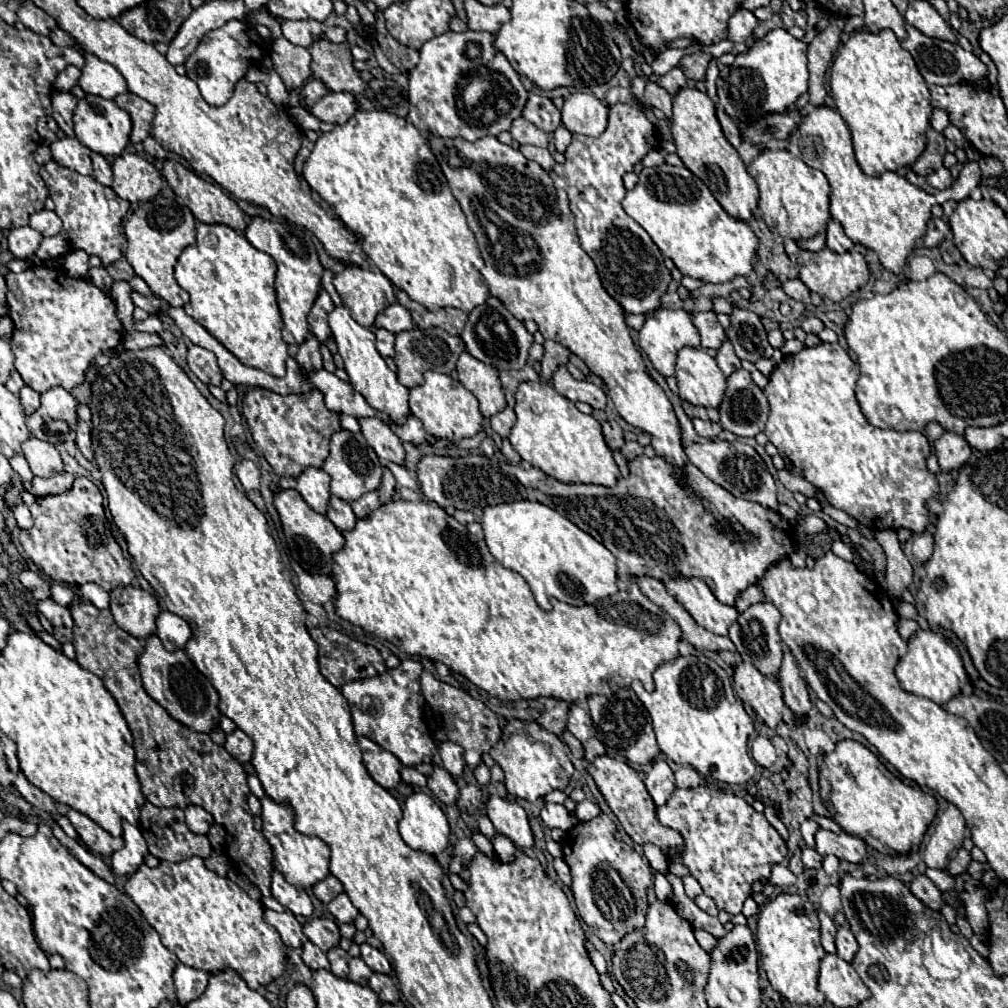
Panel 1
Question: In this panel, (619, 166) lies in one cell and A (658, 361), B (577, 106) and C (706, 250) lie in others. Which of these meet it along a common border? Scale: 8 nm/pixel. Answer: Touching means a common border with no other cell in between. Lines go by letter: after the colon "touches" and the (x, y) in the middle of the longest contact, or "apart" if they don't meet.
A: touches (652, 310)
B: touches (600, 134)
C: touches (640, 226)

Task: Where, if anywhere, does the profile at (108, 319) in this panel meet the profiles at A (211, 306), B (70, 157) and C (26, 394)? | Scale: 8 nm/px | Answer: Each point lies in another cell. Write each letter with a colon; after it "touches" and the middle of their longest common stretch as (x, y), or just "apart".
A: apart
B: apart
C: touches (33, 389)

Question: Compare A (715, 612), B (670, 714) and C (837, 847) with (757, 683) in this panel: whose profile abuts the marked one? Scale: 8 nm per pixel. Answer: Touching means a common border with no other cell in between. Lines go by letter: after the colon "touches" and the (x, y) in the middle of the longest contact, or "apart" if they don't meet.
A: apart
B: touches (736, 692)
C: apart

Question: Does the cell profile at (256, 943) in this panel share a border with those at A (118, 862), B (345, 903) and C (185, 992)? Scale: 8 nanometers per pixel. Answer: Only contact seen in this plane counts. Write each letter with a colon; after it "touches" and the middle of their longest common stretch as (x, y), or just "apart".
A: touches (137, 869)
B: apart
C: touches (194, 967)

